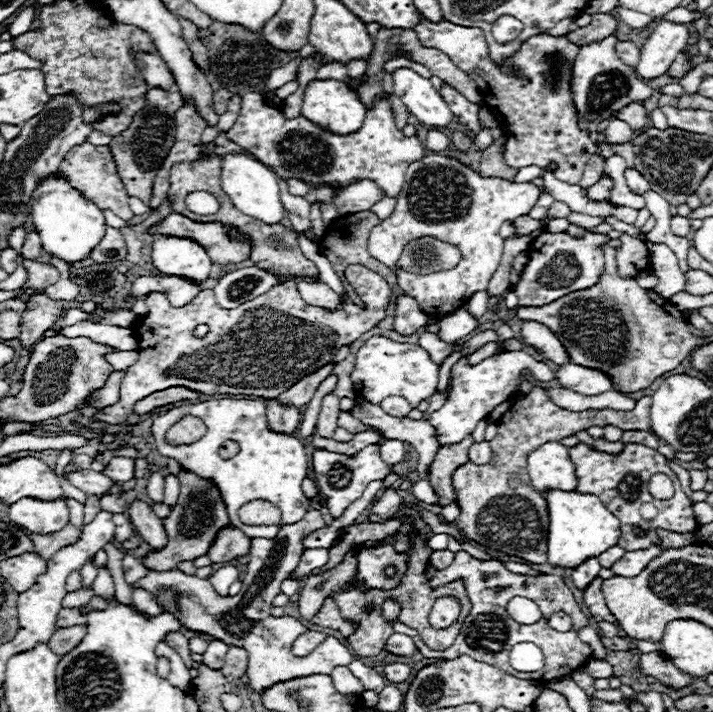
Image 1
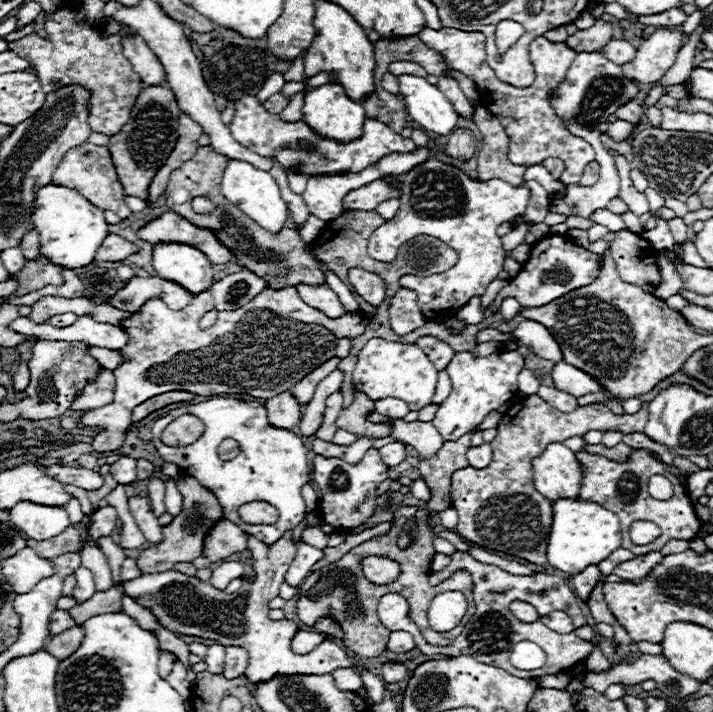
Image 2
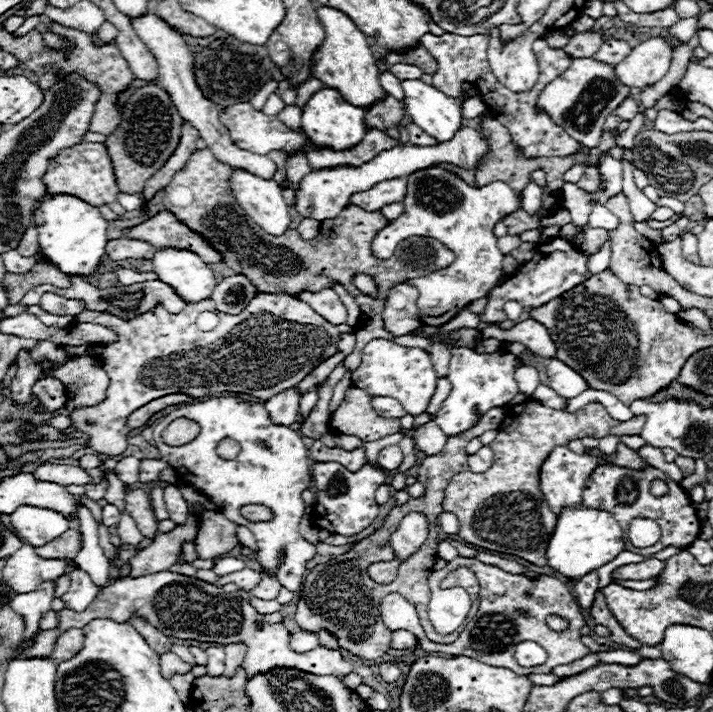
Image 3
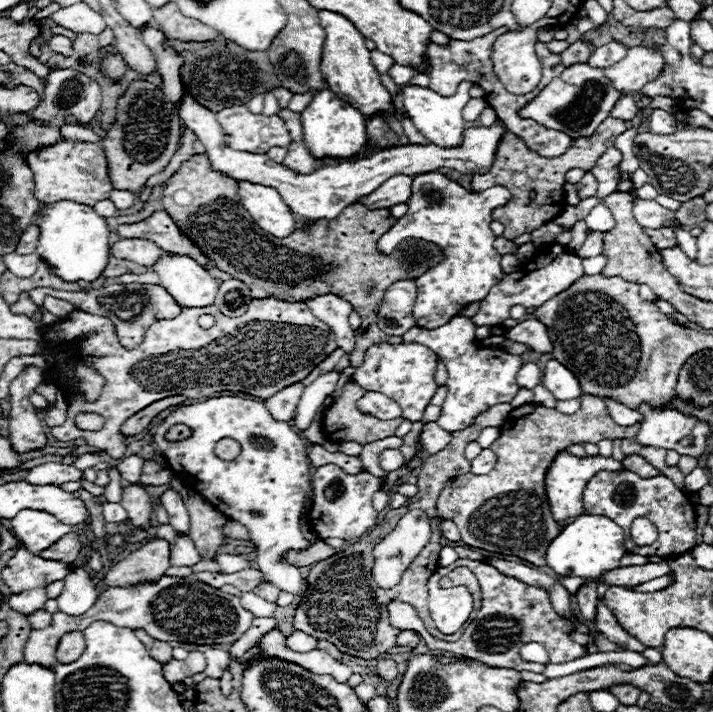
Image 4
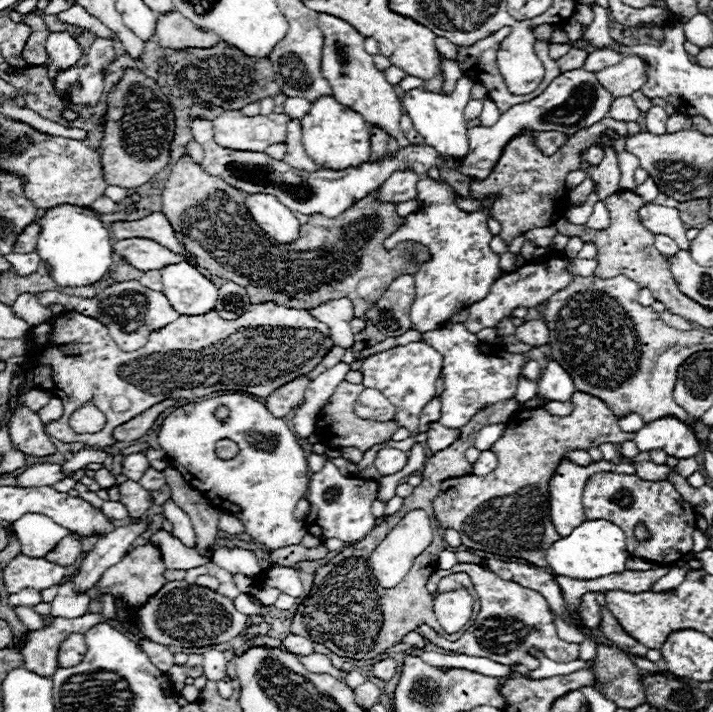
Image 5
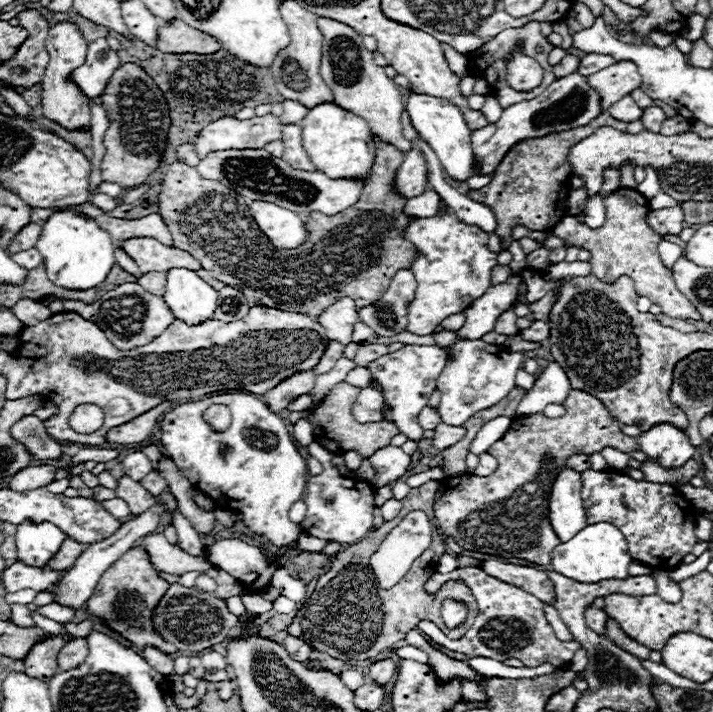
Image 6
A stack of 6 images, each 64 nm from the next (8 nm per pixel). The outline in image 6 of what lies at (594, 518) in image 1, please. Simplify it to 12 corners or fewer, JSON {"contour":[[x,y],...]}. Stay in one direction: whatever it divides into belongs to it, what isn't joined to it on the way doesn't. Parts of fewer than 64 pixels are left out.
{"contour":[[608,522],[552,552],[552,570],[586,584],[626,580],[632,558]]}

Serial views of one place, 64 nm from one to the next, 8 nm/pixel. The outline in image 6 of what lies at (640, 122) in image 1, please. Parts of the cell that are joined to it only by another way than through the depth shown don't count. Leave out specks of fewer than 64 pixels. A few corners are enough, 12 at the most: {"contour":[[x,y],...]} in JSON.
{"contour":[[624,96],[608,114],[616,120],[632,122],[642,116],[642,108]]}

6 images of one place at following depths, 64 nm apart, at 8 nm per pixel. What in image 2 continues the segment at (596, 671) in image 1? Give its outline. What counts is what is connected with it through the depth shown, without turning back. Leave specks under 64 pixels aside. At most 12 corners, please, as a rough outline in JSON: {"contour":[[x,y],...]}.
{"contour":[[594,644],[585,671],[606,672],[611,663]]}

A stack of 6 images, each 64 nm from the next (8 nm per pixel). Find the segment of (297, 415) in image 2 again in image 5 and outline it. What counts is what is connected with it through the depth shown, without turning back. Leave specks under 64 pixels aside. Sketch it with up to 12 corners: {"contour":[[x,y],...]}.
{"contour":[[308,376],[280,386],[266,408],[286,418],[310,386]]}

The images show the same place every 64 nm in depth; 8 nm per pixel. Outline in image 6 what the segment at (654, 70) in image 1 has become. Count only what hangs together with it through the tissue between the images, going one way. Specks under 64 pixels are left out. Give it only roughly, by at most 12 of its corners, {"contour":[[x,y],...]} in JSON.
{"contour":[[616,62],[588,76],[602,110],[640,88],[632,62]]}

